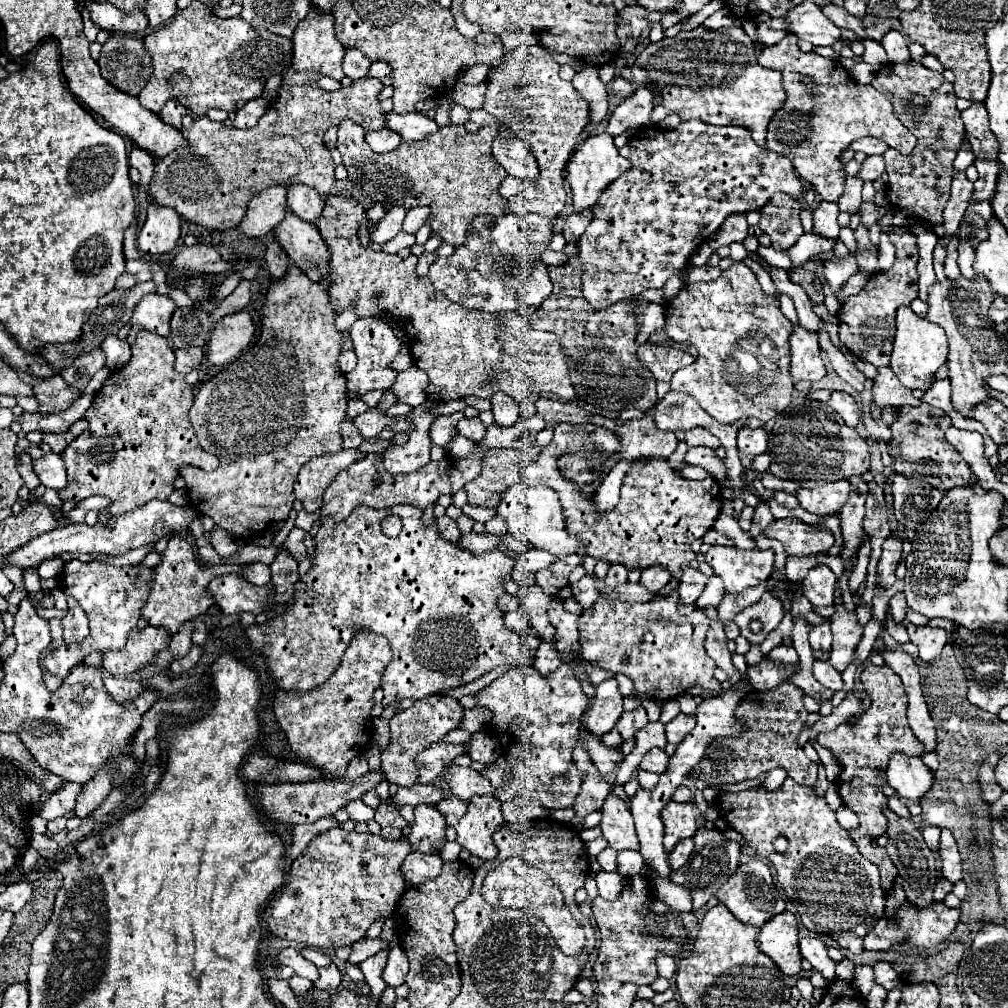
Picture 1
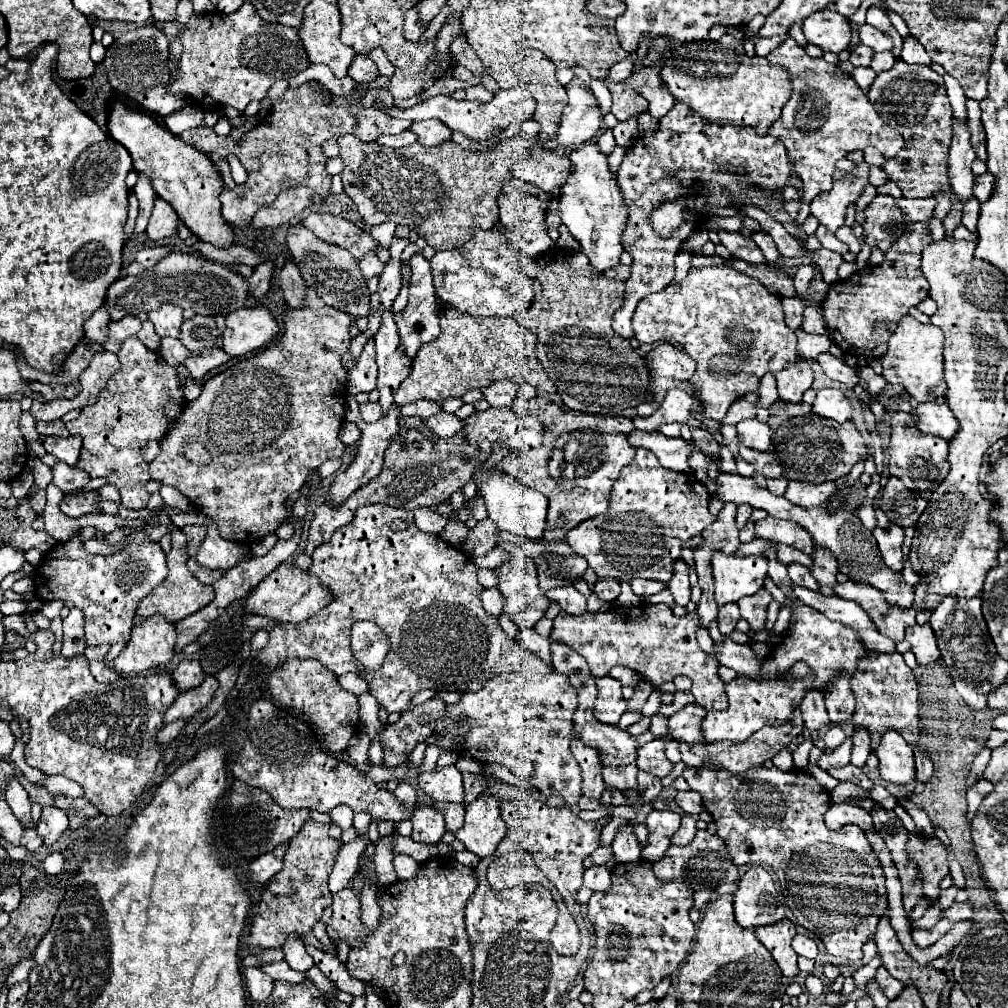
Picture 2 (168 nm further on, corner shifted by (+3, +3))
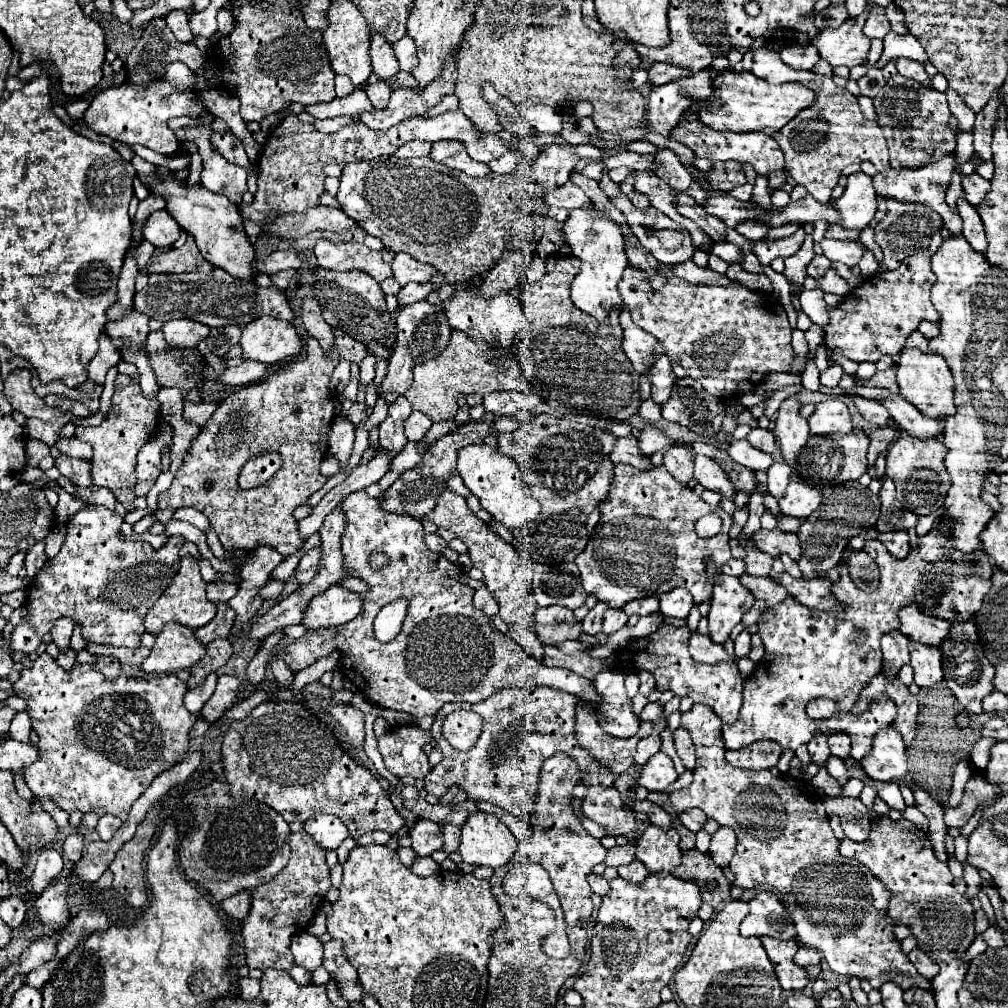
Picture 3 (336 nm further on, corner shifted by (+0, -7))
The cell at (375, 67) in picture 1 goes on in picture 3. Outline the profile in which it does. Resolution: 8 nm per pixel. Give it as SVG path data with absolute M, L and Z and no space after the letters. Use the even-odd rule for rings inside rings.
M373 34L369 54L371 54L371 62L373 62L373 74L391 86L393 78L399 72L399 62L393 54L393 48L385 42L385 38L381 38L379 34Z

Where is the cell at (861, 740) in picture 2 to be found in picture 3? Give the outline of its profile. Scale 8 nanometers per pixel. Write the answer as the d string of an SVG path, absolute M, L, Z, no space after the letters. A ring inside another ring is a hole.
M869 530L863 550L869 552L881 570L879 588L873 594L861 592L851 582L845 566L841 566L841 582L833 584L833 594L839 602L849 606L847 612L811 610L795 598L787 598L761 614L757 620L758 633L763 638L763 660L767 666L759 664L753 676L745 682L739 720L731 726L723 726L725 748L739 750L767 738L779 742L783 748L797 750L801 744L809 742L813 730L821 730L825 734L831 730L845 730L845 734L851 736L851 756L861 760L869 754L875 732L887 728L897 716L897 710L889 698L877 698L877 702L873 702L873 710L863 716L855 716L851 708L859 698L861 686L865 686L865 682L869 682L869 678L873 678L881 668L879 640L889 630L899 628L897 610L917 600L927 614L945 620L967 620L979 610L983 596L991 588L993 568L989 564L989 556L979 556L979 564L969 568L965 558L953 550L951 540L941 532L931 530L917 542L917 552L911 552L905 560L897 560L885 550L885 546L881 546L877 532ZM799 622L803 622L803 626ZM821 696L833 700L839 712L829 720L811 720L805 706Z

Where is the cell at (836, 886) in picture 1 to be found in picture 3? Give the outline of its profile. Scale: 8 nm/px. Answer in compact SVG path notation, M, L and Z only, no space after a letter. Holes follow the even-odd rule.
M695 704L689 712L681 716L681 726L689 732L695 748L697 748L697 766L693 770L693 782L679 790L671 792L671 804L675 812L683 812L687 808L701 808L709 818L715 818L719 826L733 828L737 834L735 856L729 864L735 874L733 884L747 890L757 886L771 886L775 892L783 896L785 908L789 910L799 940L809 946L821 950L823 958L831 966L833 972L843 976L867 978L873 988L881 988L887 982L887 972L893 974L893 982L905 988L931 988L929 980L921 978L915 966L909 962L907 954L901 950L901 942L893 934L893 922L887 916L889 906L889 890L873 874L857 860L845 858L839 852L839 840L833 836L829 828L829 820L823 808L821 796L805 782L795 780L785 774L773 776L769 770L751 772L733 768L723 756L723 740L721 740L721 720L709 710L709 706Z

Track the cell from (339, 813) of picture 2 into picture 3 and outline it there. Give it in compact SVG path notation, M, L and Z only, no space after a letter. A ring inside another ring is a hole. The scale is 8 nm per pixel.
M329 814L309 818L309 822L305 822L305 830L309 834L313 834L317 844L325 850L337 848L345 838L349 838L347 826L341 820L337 820L335 816L329 816Z

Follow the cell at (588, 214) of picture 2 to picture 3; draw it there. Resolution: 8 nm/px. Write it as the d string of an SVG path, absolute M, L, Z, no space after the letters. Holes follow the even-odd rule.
M591 202L589 208L571 210L569 218L565 220L563 234L573 254L581 260L581 270L571 284L571 300L577 308L603 322L613 306L623 308L617 282L621 280L621 274L629 266L629 262L625 256L625 238L621 234L621 228L619 224L609 220L603 212L599 212Z

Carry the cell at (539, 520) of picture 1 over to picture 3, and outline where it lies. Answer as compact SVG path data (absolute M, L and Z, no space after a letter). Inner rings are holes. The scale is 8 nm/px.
M487 444L465 446L457 458L457 470L471 494L479 498L481 506L493 516L493 520L501 522L509 532L523 528L541 514L541 504L531 496L531 492L523 484L523 476L517 464L495 448Z

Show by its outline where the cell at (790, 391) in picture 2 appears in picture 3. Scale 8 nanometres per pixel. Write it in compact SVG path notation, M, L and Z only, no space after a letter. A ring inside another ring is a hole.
M791 394L781 402L781 408L777 412L777 424L775 424L775 436L781 444L783 458L789 466L795 466L801 448L809 440L809 426L807 420L799 414L801 402L797 400L797 394Z

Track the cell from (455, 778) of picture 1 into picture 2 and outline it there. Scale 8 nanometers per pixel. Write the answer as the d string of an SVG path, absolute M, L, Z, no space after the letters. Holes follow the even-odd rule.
M444 766L434 772L426 772L418 776L418 788L432 802L462 802L462 774L456 766Z

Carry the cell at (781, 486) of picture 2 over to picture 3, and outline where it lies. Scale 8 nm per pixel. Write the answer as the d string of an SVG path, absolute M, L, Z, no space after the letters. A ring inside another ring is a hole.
M785 462L773 464L773 466L767 470L767 476L769 476L767 488L769 488L769 494L771 494L775 500L779 500L779 498L785 494L785 488L787 488L787 484L789 484L789 480L791 480L791 474L793 474L793 468L791 468L789 464L785 464Z

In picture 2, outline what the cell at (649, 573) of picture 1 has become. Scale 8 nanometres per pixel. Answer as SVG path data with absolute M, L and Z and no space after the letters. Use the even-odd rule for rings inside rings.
M632 580L630 586L632 586L632 592L640 598L652 596L652 594L658 594L660 590L664 590L664 584L656 582L656 580Z

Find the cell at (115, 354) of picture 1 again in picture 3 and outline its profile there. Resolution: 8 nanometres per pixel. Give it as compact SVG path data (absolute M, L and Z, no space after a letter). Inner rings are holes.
M129 310L129 314L117 322L107 324L107 336L121 352L121 358L125 362L133 362L141 374L141 390L145 394L155 394L157 390L157 378L149 364L149 354L143 350L145 338L149 334L147 328L149 316L139 314L135 310Z

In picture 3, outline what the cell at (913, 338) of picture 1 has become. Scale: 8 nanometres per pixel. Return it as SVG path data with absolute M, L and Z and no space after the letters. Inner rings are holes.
M905 348L899 354L897 386L899 386L899 394L905 400L909 400L913 406L917 406L929 418L943 420L943 418L955 414L953 376L951 376L951 370L949 370L949 366L941 354L921 352L919 348Z

